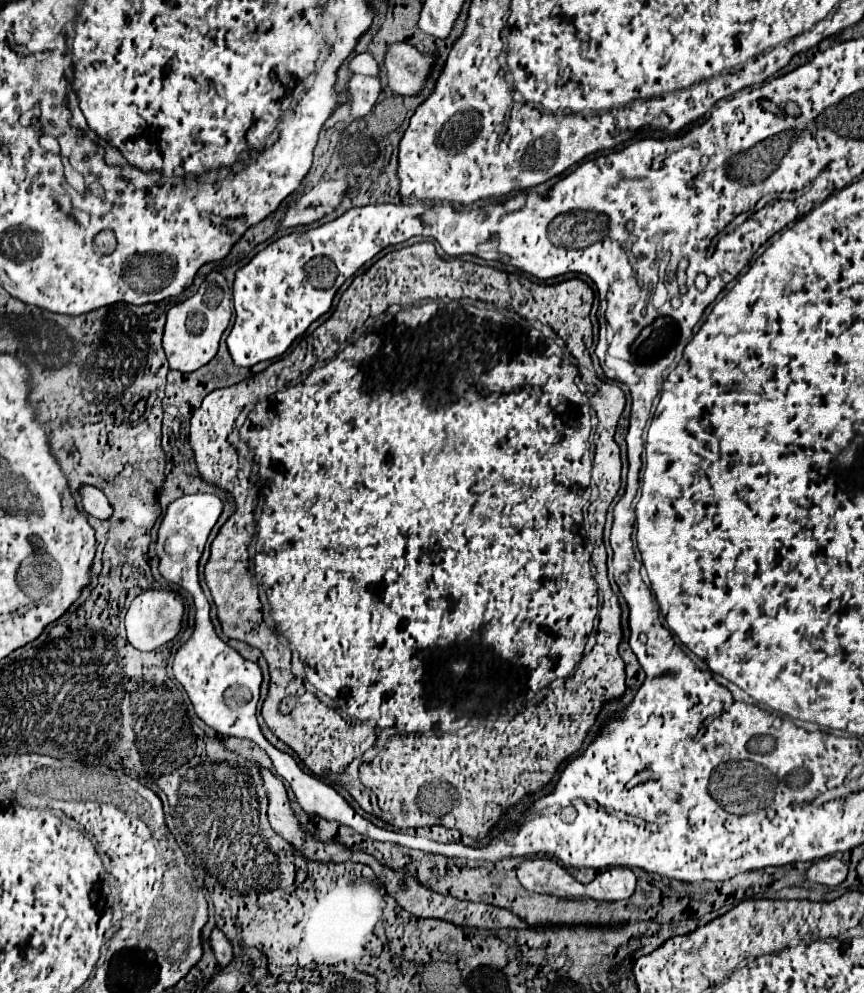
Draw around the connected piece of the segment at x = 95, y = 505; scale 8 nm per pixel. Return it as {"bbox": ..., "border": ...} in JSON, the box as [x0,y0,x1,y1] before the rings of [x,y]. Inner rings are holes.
{"bbox":[78,485,112,519],"border":[[[80,485],[78,489],[80,499],[82,499],[82,507],[86,513],[98,517],[98,519],[106,519],[112,515],[112,507],[108,503],[108,499],[102,495],[100,489],[92,487],[92,485]]]}

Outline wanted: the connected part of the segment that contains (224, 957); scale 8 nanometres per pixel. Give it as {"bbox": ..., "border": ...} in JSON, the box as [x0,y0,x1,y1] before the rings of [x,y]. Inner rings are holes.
{"bbox":[210,929,232,967],"border":[[[212,929],[212,933],[210,933],[210,947],[214,951],[216,961],[222,967],[226,967],[232,961],[232,945],[230,945],[230,941],[224,937],[224,933],[220,929]]]}

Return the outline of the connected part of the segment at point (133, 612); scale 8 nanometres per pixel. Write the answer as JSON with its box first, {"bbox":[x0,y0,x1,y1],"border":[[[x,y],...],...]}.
{"bbox":[126,589,184,651],"border":[[[148,589],[142,595],[138,595],[128,613],[126,613],[126,633],[128,633],[128,641],[140,649],[140,651],[152,651],[160,645],[164,645],[166,641],[174,639],[178,629],[180,629],[180,619],[184,613],[184,603],[182,599],[166,589]]]}

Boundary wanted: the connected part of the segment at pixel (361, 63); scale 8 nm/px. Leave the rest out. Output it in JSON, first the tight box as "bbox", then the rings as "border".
{"bbox":[348,53,378,75],"border":[[[360,53],[356,57],[352,57],[352,61],[348,63],[348,69],[352,73],[362,73],[362,75],[378,75],[378,63],[372,59],[370,53]]]}

